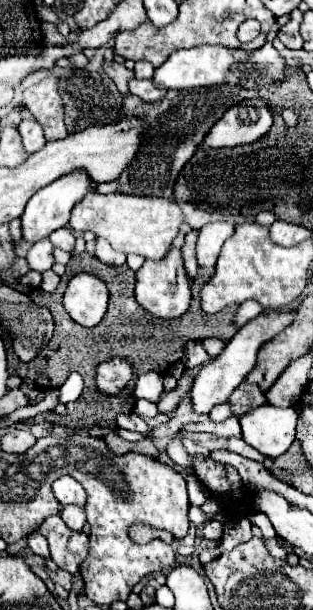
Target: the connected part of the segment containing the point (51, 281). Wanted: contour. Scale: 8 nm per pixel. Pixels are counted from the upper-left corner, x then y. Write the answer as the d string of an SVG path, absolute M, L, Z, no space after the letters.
M52 269L46 271L46 273L42 273L42 277L44 277L44 281L42 281L40 289L46 291L46 293L52 293L52 291L58 287L58 283L60 283L60 277L58 277Z

